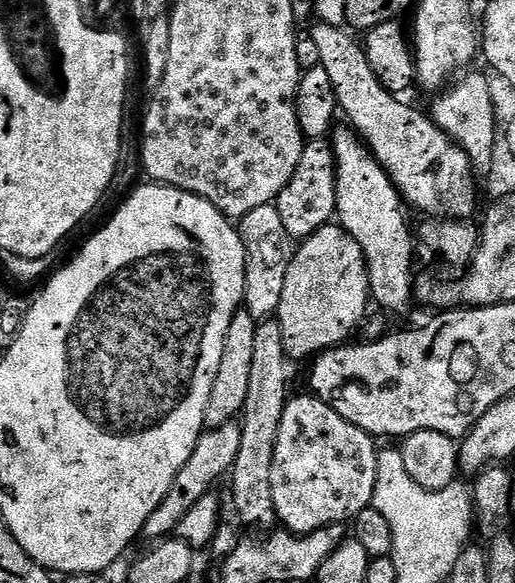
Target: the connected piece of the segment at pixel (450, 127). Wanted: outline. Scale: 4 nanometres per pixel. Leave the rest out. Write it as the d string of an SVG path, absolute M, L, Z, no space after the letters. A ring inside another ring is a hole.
M464 72L454 84L442 90L434 98L434 101L436 100L435 106L429 109L429 116L467 152L467 156L476 166L483 167L493 157L495 135L493 100L491 100L489 93L488 74L486 72L471 72Z

